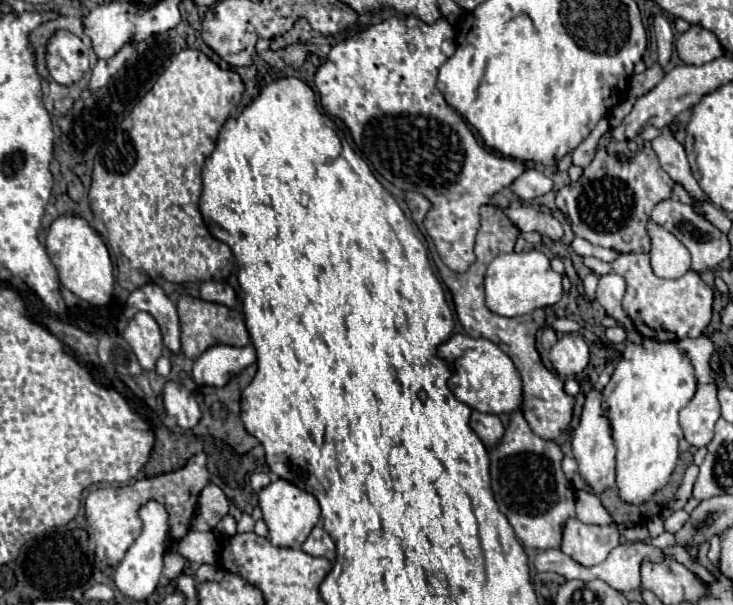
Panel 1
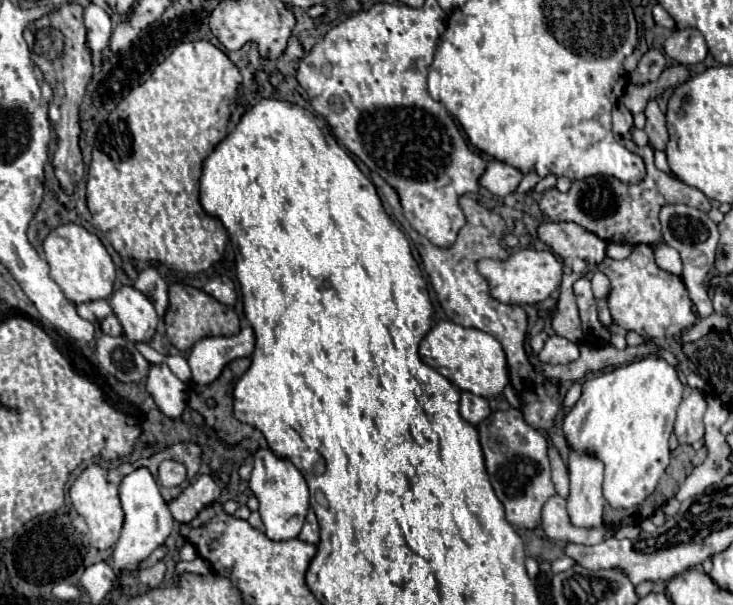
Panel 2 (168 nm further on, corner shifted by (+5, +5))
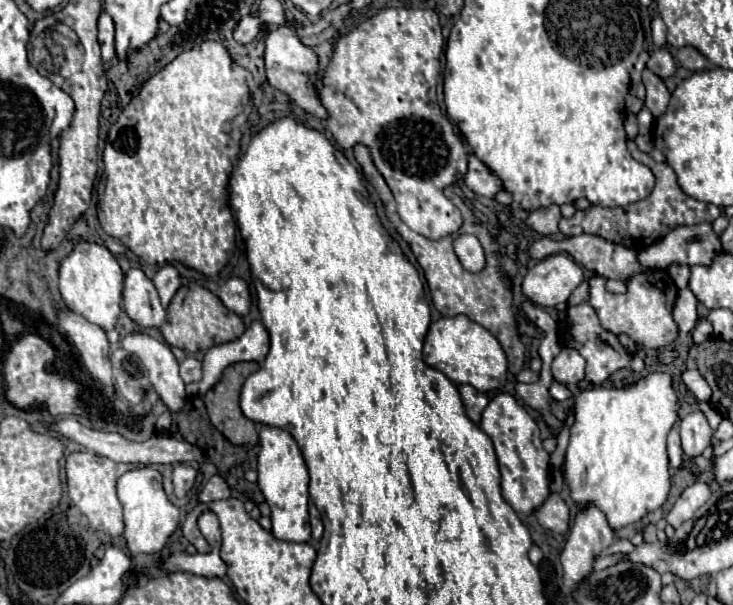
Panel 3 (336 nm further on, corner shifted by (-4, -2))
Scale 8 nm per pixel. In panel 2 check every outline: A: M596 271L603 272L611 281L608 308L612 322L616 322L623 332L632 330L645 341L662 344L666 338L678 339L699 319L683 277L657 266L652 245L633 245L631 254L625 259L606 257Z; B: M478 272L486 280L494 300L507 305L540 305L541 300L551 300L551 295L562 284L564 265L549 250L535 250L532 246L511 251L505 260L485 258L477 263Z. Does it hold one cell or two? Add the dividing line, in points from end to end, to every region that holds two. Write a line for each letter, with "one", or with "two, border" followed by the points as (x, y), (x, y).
A: one
B: one

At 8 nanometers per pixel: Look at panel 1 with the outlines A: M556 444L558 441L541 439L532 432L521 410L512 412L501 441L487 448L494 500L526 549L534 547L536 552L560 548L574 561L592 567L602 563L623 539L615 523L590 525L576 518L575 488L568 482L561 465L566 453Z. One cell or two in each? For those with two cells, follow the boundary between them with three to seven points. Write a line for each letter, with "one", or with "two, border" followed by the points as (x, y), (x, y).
A: two, border (575, 518), (570, 517), (563, 523), (559, 547)

